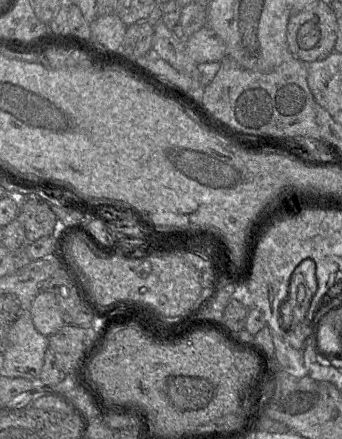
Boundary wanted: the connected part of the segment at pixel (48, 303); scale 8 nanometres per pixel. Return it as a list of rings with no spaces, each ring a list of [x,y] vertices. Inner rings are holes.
[[[38,292],[32,302],[30,314],[35,328],[46,337],[55,334],[65,325],[62,309],[51,292]]]

